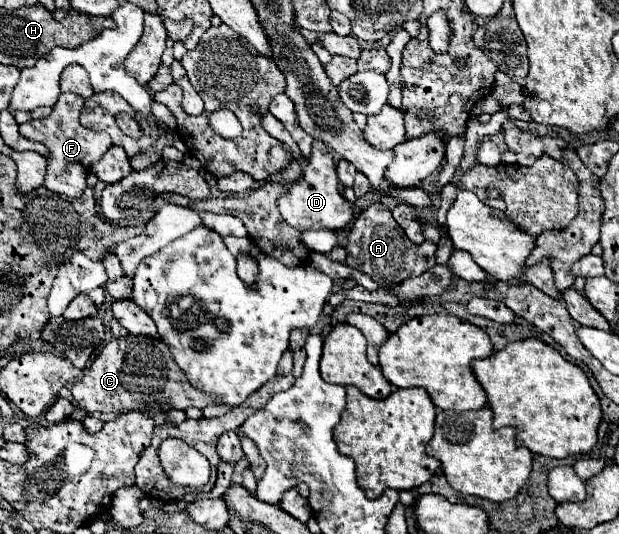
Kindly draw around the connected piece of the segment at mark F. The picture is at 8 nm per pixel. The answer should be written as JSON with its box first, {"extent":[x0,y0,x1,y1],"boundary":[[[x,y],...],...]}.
{"extent":[19,93,111,199],"boundary":[[[61,93],[57,105],[53,107],[53,113],[45,119],[35,119],[31,123],[19,125],[19,133],[25,139],[39,141],[49,149],[49,159],[47,159],[47,175],[45,175],[45,187],[53,193],[65,195],[69,199],[81,197],[83,189],[87,187],[85,175],[101,155],[111,147],[111,139],[105,133],[95,133],[79,125],[79,113],[83,107],[83,99],[73,95],[73,93]]]}

